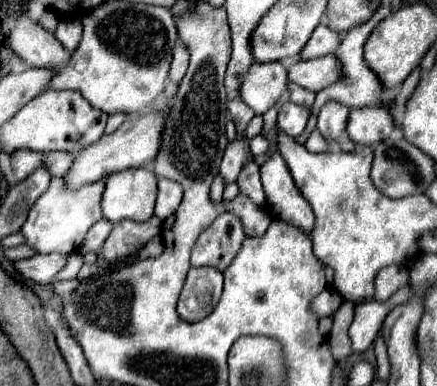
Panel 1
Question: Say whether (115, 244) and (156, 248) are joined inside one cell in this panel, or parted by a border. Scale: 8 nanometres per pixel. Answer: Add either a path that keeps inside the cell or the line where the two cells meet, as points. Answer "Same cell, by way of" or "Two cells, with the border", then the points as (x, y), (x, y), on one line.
Two cells, with the border (137, 255), (139, 250), (142, 250), (142, 247), (152, 237), (161, 235)

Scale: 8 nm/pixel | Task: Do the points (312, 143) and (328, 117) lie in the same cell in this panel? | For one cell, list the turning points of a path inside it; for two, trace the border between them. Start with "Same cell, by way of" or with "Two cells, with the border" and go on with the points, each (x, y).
Two cells, with the border (316, 128), (318, 128), (318, 131), (320, 131), (320, 133), (323, 135), (323, 138), (329, 139), (331, 142), (335, 144)

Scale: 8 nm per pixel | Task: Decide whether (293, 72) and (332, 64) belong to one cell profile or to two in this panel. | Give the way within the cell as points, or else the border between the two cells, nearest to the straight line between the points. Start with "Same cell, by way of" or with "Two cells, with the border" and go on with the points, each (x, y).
Same cell, by way of (312, 67)

